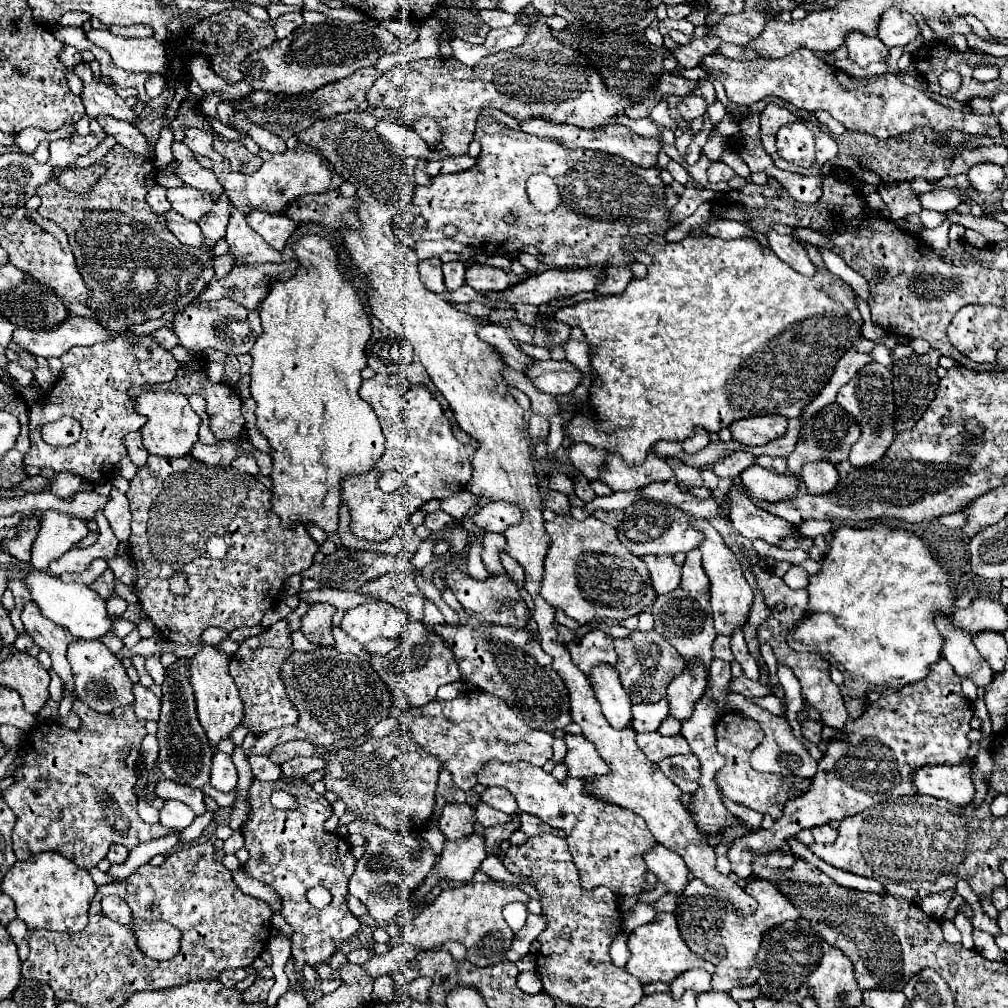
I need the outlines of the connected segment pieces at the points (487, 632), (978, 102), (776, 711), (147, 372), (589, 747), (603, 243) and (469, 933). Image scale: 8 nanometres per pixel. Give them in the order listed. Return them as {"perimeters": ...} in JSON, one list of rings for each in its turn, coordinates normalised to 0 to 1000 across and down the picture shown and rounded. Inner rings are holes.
{"perimeters":[[[[462,608],[456,618],[431,620],[431,626],[448,640],[458,672],[470,682],[500,693],[524,721],[550,727],[567,717],[563,684],[548,664],[548,652],[538,646],[536,636],[526,630],[524,622],[512,624],[478,618],[472,610]]],[[[966,96],[966,98],[962,100],[962,106],[964,106],[968,112],[978,114],[978,112],[982,110],[982,100],[984,100],[984,96]]],[[[764,689],[760,693],[746,693],[748,697],[752,697],[754,701],[762,703],[766,709],[772,709],[772,711],[778,711],[778,697],[770,691],[770,689]]],[[[137,334],[135,342],[131,342],[125,336],[113,336],[113,338],[107,338],[107,340],[95,340],[91,344],[71,344],[60,356],[63,360],[63,366],[62,366],[56,382],[48,388],[44,398],[36,398],[28,404],[30,447],[24,451],[24,459],[26,461],[36,461],[41,465],[54,465],[56,469],[67,467],[71,471],[77,471],[77,473],[85,475],[85,477],[99,479],[101,475],[107,473],[107,469],[111,469],[111,465],[117,461],[117,457],[127,451],[127,445],[123,443],[123,434],[129,428],[139,428],[143,424],[143,420],[147,418],[143,412],[135,412],[137,410],[135,408],[135,396],[131,396],[127,388],[131,384],[159,382],[159,380],[171,378],[175,374],[175,368],[177,368],[179,360],[171,354],[169,348],[165,348],[163,344],[157,344],[157,340],[151,334]],[[63,412],[69,412],[69,414],[79,418],[79,422],[81,422],[79,438],[75,441],[69,441],[69,443],[48,441],[42,436],[42,424],[50,418],[56,418],[56,416],[63,414]]],[[[562,729],[563,747],[560,751],[560,759],[563,761],[565,771],[595,771],[603,769],[603,759],[599,759],[599,753],[595,753],[591,741],[587,735],[583,735],[577,729]]],[[[476,116],[472,120],[470,138],[478,144],[478,152],[468,168],[433,174],[427,178],[427,184],[415,184],[411,189],[409,201],[403,205],[405,213],[421,215],[423,229],[417,233],[419,239],[440,237],[438,225],[448,221],[454,225],[452,239],[474,247],[482,253],[504,253],[512,255],[516,251],[530,253],[542,265],[583,265],[583,263],[627,263],[629,255],[619,247],[633,233],[659,233],[669,223],[663,219],[665,209],[661,207],[661,184],[655,178],[651,166],[639,168],[623,162],[619,156],[601,154],[595,150],[575,150],[560,148],[554,140],[538,138],[532,134],[522,134],[518,130],[502,128],[492,118]],[[530,172],[542,172],[550,178],[556,189],[556,203],[546,211],[536,211],[528,205],[522,193],[522,180]],[[508,211],[510,219],[502,221],[502,213]]],[[[492,872],[482,876],[462,876],[458,880],[440,882],[419,906],[415,906],[399,922],[399,934],[415,941],[435,941],[440,934],[456,934],[464,941],[464,953],[474,959],[492,957],[500,953],[500,945],[508,939],[510,924],[498,910],[502,896],[518,894],[524,896],[526,888],[518,882],[504,878],[500,880]]]]}

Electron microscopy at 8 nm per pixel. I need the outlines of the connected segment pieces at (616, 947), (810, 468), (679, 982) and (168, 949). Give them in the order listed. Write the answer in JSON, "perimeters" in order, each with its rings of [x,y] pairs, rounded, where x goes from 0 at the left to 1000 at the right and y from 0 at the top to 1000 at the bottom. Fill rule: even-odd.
{"perimeters":[[[[617,922],[617,924],[613,926],[613,930],[609,932],[607,939],[605,939],[605,949],[607,949],[607,953],[609,953],[613,959],[619,959],[619,955],[621,955],[623,949],[625,949],[625,941],[621,939],[623,928],[625,928],[625,924],[623,924],[623,922]]],[[[802,459],[794,469],[804,491],[821,491],[831,481],[831,467],[825,459]]],[[[685,961],[681,965],[677,965],[675,969],[671,969],[665,975],[665,983],[667,989],[675,989],[679,983],[688,983],[688,985],[696,985],[696,983],[704,983],[704,965],[698,961]]],[[[135,914],[135,930],[137,930],[137,939],[151,951],[163,953],[171,951],[177,941],[179,941],[179,930],[181,926],[165,915]]]]}

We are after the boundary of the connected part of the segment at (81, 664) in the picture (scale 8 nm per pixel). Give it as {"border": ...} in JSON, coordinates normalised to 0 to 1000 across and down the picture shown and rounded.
{"border":[[[71,636],[67,640],[67,656],[73,668],[73,688],[79,695],[83,695],[87,701],[91,701],[97,707],[109,707],[115,701],[131,699],[131,676],[125,670],[125,664],[121,662],[119,654],[111,650],[101,636]]]}

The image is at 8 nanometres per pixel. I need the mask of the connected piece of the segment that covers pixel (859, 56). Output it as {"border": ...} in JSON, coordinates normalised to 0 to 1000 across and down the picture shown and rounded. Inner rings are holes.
{"border":[[[845,33],[839,39],[841,55],[845,61],[849,61],[853,66],[861,66],[863,63],[879,63],[881,59],[881,47],[873,43],[871,37],[859,37],[853,33]]]}

